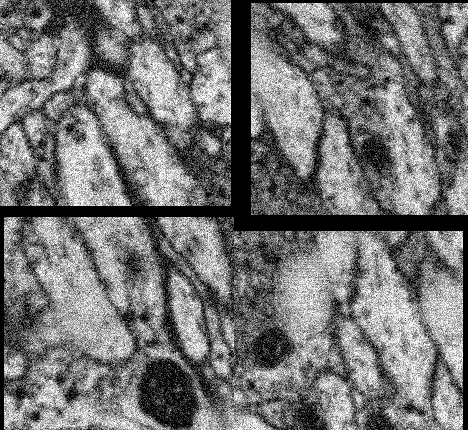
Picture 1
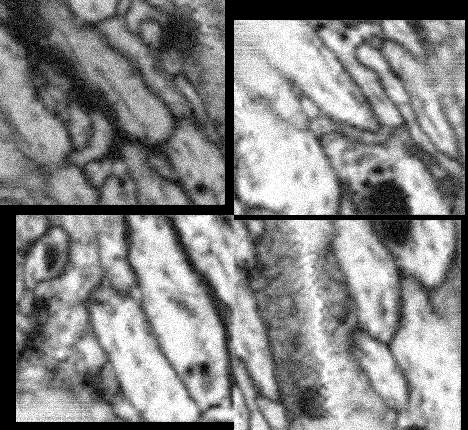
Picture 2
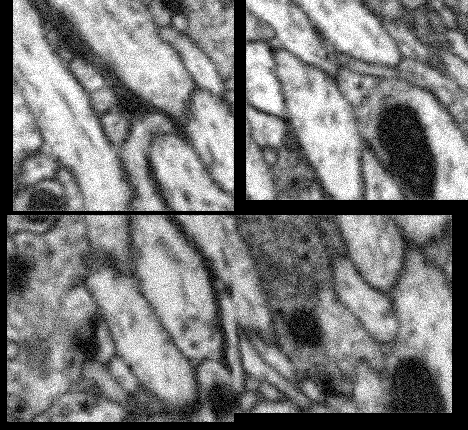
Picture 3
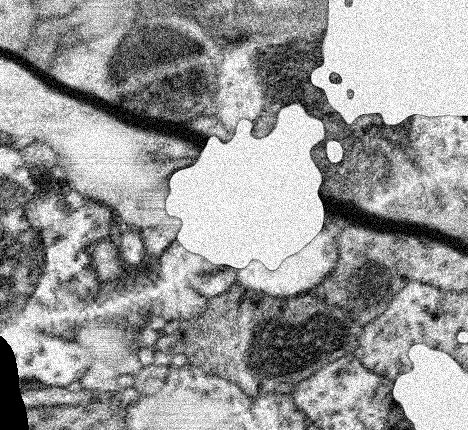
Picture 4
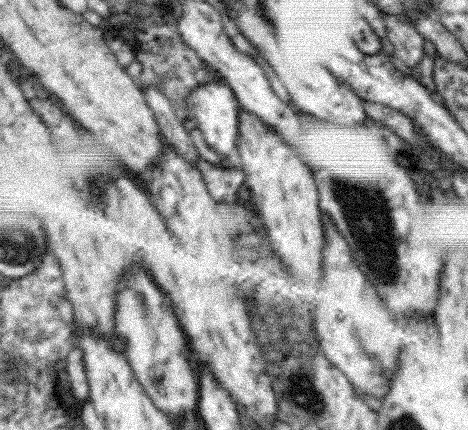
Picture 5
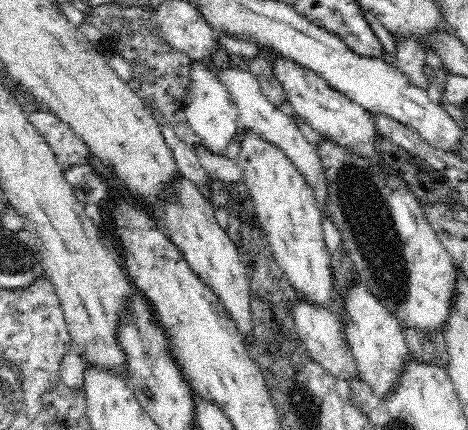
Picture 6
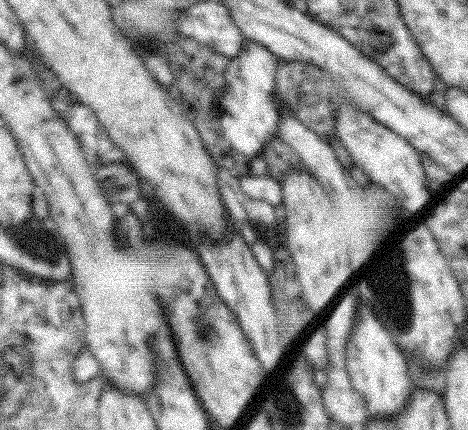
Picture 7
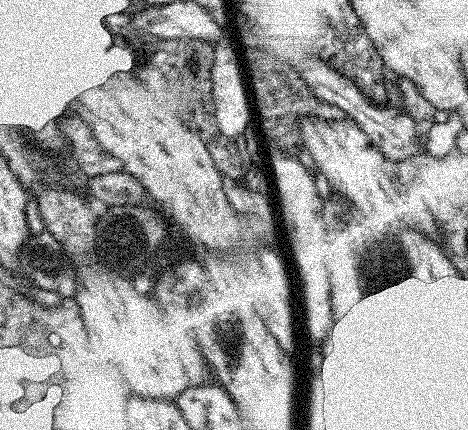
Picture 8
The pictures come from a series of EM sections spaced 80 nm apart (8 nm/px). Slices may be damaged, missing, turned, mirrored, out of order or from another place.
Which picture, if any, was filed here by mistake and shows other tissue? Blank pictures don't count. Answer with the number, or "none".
4

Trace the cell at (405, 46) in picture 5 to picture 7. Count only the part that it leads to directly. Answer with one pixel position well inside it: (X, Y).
(462, 107)

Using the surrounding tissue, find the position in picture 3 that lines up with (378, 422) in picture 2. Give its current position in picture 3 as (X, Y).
(374, 358)

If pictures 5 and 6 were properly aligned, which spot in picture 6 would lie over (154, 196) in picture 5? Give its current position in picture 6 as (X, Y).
(154, 202)

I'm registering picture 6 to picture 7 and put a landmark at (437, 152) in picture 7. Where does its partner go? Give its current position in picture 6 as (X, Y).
(401, 123)

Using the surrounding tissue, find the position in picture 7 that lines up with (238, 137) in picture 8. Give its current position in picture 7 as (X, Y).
(249, 148)

